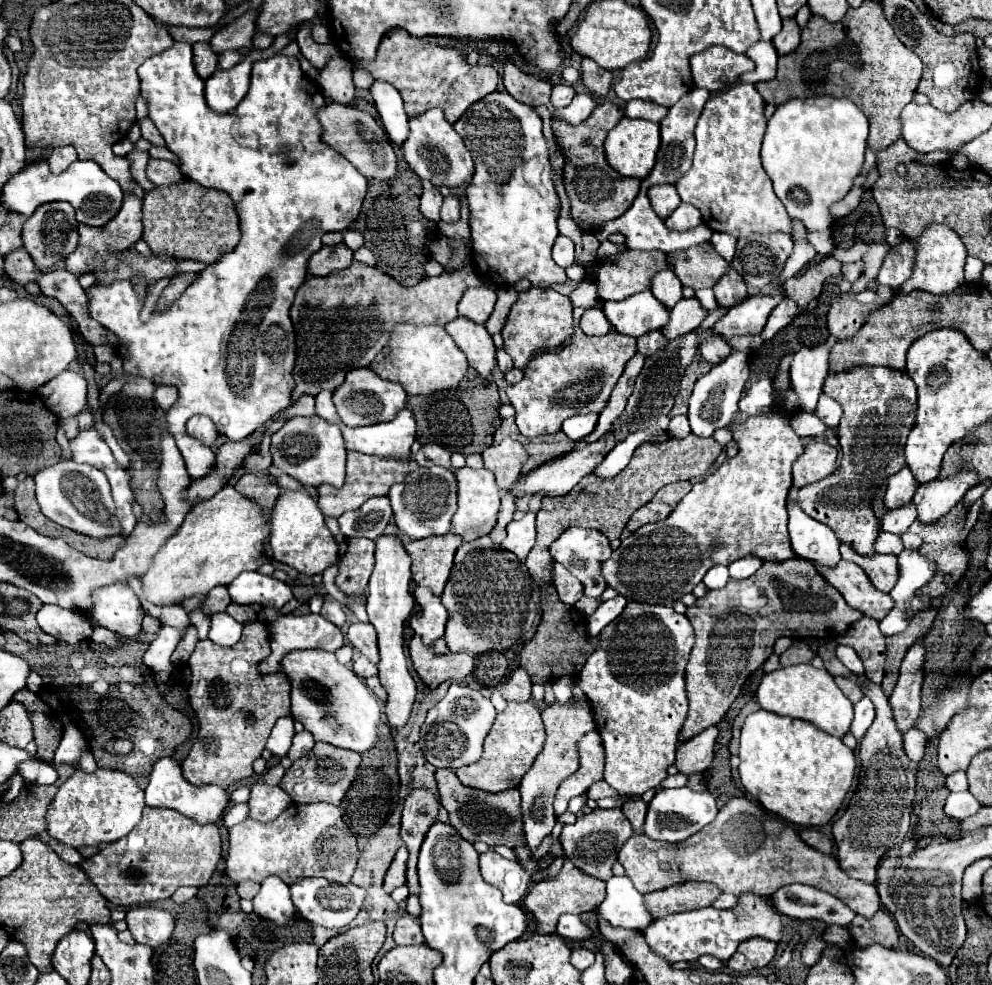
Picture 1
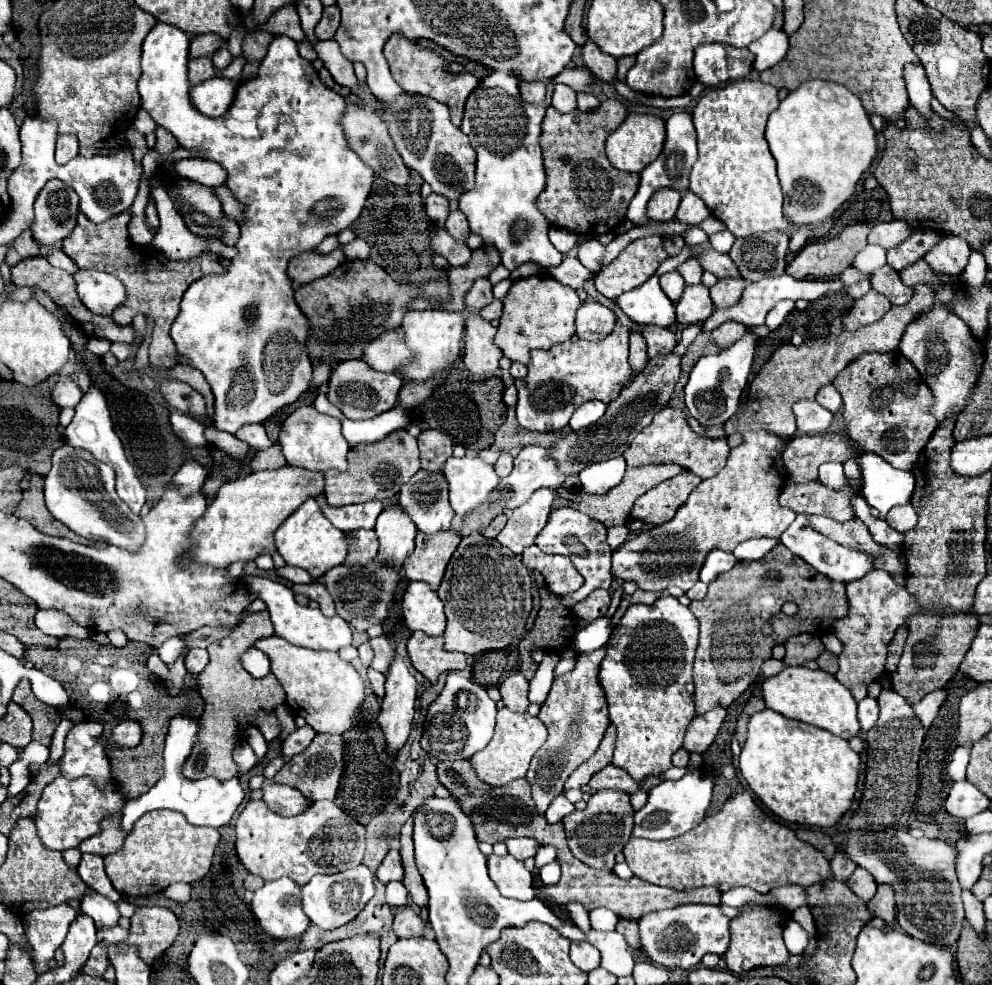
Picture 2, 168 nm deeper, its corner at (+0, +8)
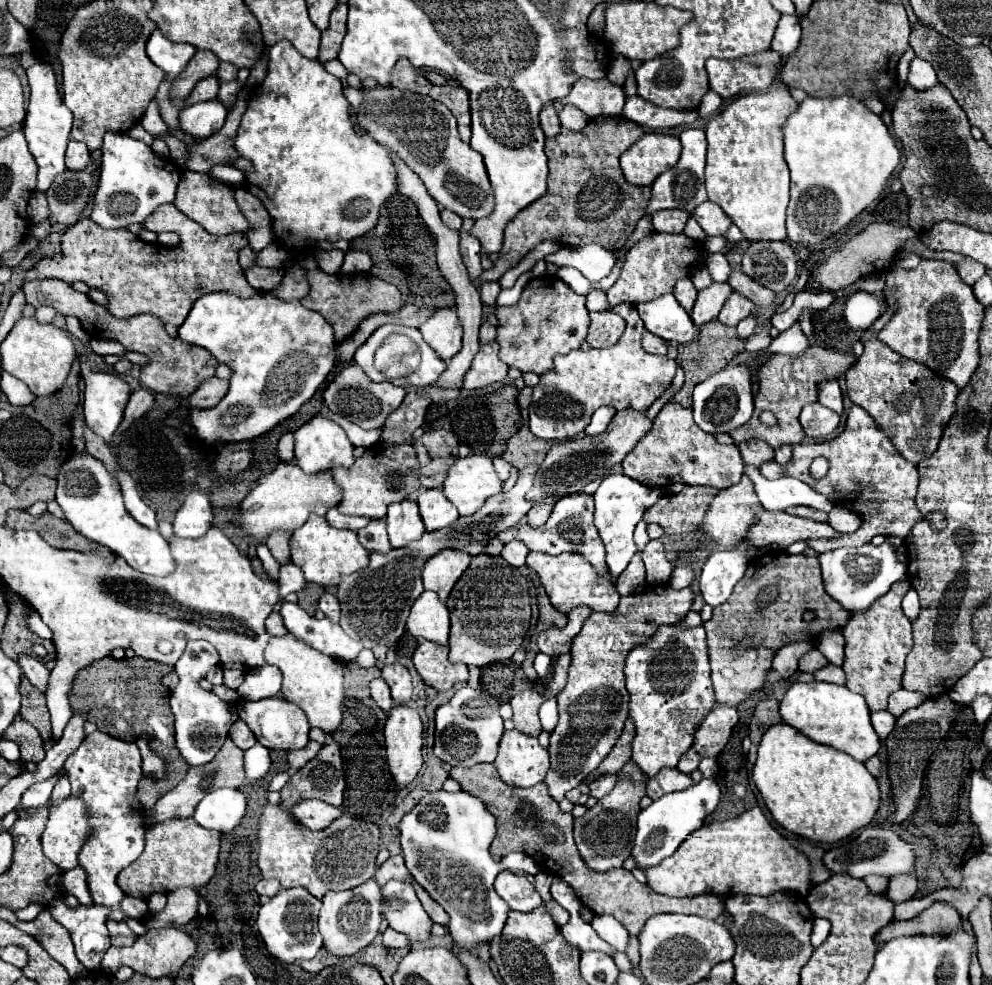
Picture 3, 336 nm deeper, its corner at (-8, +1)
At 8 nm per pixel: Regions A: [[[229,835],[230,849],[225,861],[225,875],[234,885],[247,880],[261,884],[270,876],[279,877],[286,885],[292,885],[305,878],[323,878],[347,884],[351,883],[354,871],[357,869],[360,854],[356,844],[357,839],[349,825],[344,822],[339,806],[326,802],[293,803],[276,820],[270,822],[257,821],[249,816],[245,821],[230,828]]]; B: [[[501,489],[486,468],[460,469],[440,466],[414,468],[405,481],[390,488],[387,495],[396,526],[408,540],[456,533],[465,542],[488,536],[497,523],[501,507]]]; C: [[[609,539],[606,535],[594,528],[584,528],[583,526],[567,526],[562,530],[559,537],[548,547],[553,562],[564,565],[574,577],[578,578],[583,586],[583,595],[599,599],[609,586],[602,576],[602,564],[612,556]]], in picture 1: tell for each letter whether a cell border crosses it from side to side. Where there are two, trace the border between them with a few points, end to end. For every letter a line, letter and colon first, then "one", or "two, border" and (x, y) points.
A: one
B: two, border (453, 469), (457, 486), (456, 507), (450, 520), (451, 531)
C: one

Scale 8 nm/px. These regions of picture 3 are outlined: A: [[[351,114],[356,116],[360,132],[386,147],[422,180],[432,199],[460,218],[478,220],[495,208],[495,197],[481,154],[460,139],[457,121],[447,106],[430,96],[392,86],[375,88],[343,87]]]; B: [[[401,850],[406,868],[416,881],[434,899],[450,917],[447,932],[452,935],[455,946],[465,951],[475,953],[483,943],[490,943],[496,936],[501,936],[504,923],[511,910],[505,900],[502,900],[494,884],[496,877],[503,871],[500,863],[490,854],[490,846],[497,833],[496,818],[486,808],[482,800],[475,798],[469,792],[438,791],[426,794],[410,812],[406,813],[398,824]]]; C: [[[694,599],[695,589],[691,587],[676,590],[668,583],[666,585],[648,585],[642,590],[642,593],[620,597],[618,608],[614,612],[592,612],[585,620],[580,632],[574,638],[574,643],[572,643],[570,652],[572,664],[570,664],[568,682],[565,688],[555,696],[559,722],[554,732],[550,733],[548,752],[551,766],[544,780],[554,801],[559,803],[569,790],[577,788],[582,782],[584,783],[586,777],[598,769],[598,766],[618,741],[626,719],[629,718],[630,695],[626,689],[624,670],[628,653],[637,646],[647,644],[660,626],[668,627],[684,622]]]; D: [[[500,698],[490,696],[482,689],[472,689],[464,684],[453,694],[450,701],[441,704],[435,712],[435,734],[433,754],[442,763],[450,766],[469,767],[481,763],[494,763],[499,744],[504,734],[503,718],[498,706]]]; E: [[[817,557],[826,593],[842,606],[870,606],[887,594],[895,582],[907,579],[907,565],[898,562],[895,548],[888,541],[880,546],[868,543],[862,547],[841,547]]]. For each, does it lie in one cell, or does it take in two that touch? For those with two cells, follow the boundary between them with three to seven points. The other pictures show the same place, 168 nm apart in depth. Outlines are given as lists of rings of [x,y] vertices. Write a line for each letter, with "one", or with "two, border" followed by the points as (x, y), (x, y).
A: one
B: one
C: one
D: one
E: one

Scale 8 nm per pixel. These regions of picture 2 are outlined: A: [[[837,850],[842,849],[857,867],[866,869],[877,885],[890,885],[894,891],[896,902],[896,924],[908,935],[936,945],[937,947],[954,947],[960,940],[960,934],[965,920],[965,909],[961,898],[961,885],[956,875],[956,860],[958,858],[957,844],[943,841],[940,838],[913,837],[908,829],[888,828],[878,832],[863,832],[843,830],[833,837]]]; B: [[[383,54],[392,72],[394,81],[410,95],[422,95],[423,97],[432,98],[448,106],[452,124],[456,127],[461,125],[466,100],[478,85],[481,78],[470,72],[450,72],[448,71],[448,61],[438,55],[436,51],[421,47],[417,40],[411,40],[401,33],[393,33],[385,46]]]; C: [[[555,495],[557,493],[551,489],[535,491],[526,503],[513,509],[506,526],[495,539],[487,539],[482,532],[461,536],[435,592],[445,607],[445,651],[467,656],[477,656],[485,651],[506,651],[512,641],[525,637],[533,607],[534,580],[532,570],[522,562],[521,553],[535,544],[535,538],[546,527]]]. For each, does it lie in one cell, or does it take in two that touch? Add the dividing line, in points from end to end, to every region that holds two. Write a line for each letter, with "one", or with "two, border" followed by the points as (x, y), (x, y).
A: one
B: one
C: two, border (495, 537), (512, 552), (520, 555)

